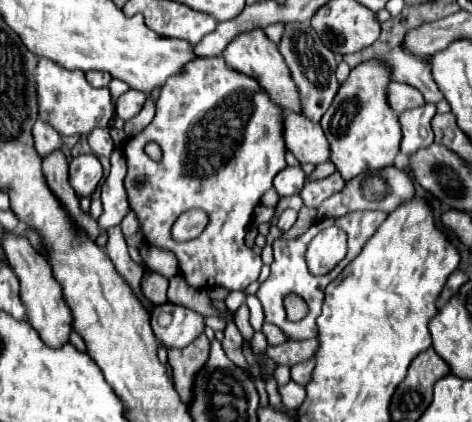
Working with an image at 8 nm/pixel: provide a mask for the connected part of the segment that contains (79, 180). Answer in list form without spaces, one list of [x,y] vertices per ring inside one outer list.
[[[80,155],[70,163],[70,185],[78,197],[90,197],[102,179],[102,165],[96,155]]]

